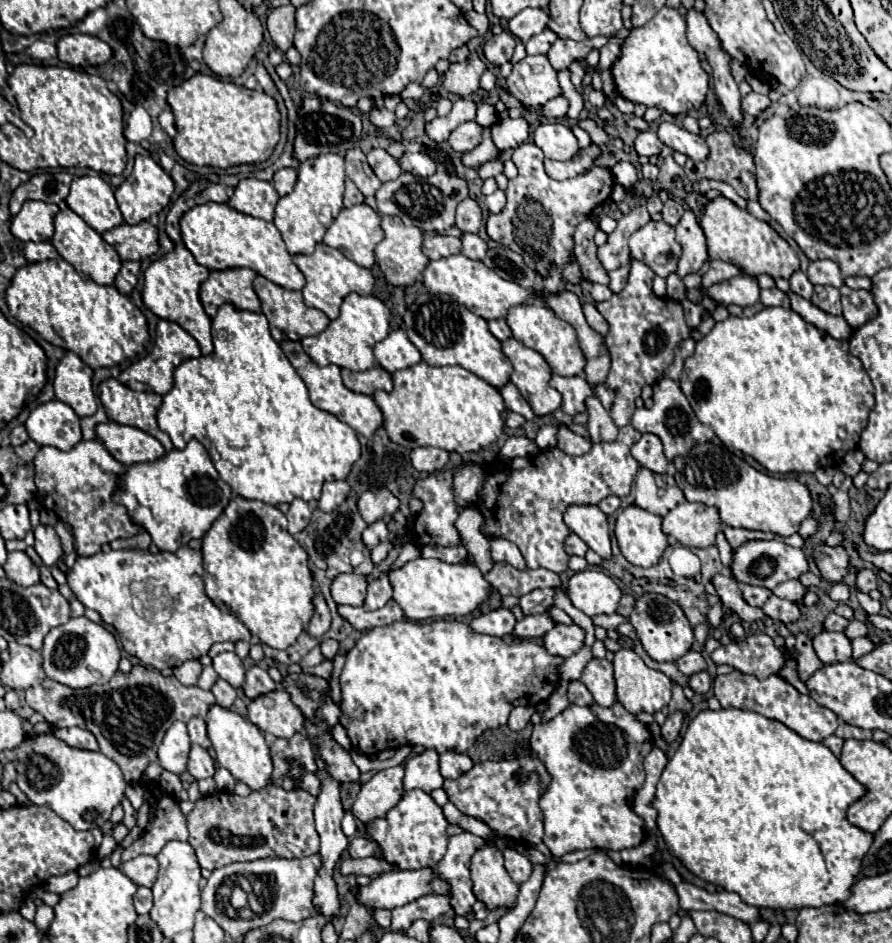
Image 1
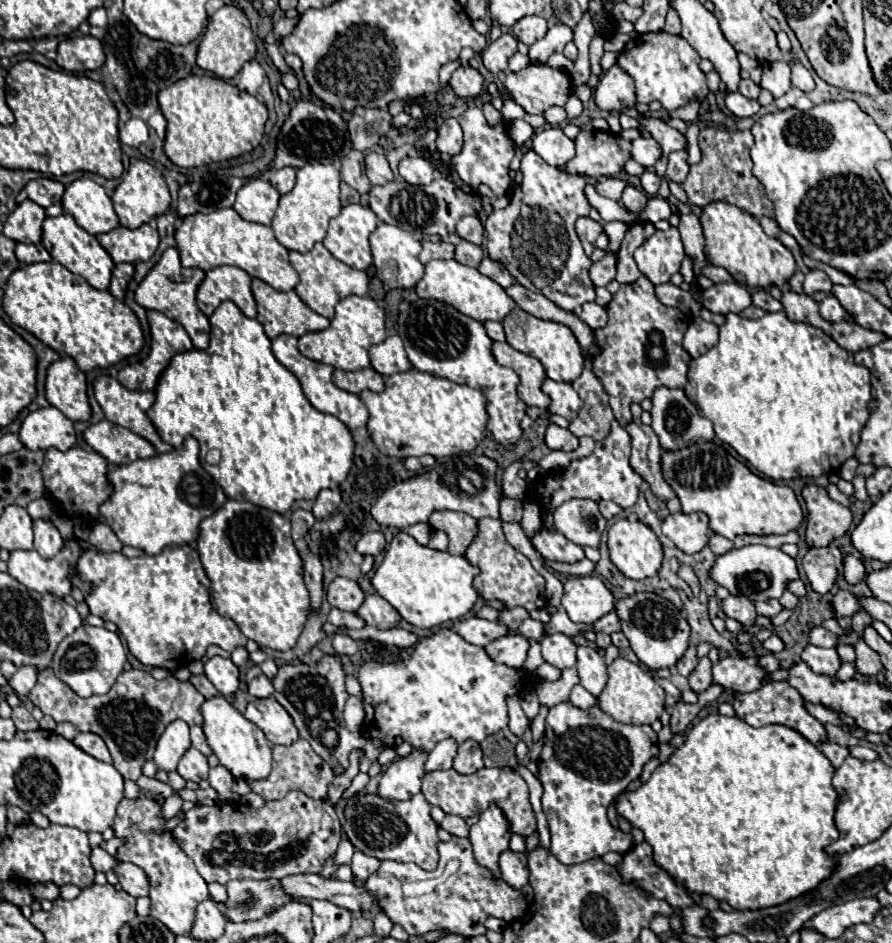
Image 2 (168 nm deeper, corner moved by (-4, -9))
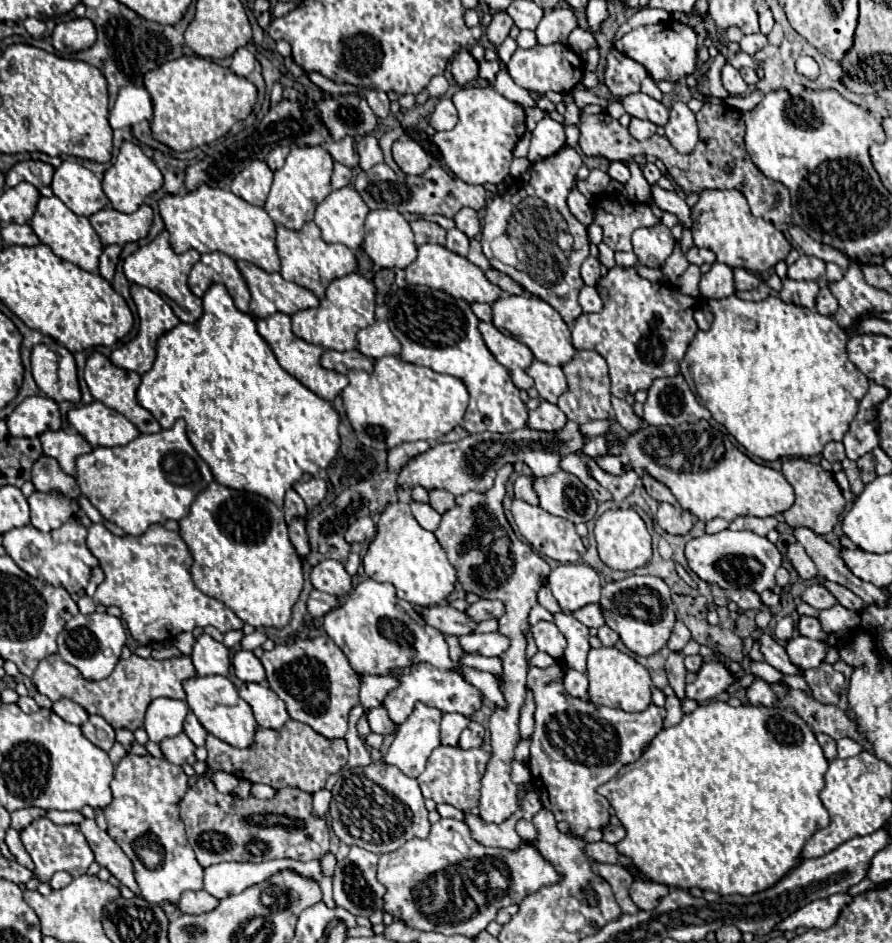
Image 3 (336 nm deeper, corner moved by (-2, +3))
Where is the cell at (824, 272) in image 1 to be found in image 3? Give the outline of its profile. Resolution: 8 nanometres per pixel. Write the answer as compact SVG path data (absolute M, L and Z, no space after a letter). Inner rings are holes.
M802 254L792 266L788 266L788 278L792 280L818 280L824 276L826 264L814 256Z

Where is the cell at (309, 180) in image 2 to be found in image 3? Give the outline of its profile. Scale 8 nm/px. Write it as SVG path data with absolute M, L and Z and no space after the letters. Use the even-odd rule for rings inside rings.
M294 146L286 156L284 166L274 172L274 182L266 198L264 210L274 220L274 224L282 224L290 230L302 228L314 218L316 206L332 192L330 176L332 156L324 150L324 146Z

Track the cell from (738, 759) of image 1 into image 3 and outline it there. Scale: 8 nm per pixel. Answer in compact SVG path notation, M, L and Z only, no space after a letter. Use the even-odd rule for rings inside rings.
M710 702L698 706L694 712L684 714L680 724L664 728L644 750L644 754L632 762L620 768L620 772L606 782L604 786L598 788L598 792L612 804L616 810L618 820L622 822L626 830L626 838L616 844L616 850L630 858L632 868L626 866L626 870L634 872L638 870L646 880L674 886L674 888L700 888L700 890L712 890L722 896L728 894L742 894L742 896L752 896L756 892L762 892L770 886L774 886L786 872L790 872L798 864L800 850L804 842L820 828L826 828L830 824L830 816L826 808L820 802L820 790L824 788L824 774L828 770L828 760L824 758L824 752L814 736L814 732L808 728L808 724L790 708L766 708L766 706L752 706L752 704L742 704L742 706L730 706L728 702Z

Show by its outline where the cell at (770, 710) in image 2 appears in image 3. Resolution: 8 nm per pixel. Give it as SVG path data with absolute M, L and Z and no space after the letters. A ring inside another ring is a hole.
M756 678L756 680L752 682L752 686L746 688L746 692L748 692L748 700L750 700L750 704L774 706L774 702L776 702L776 696L774 696L770 684L764 682L764 680L760 680L760 678Z

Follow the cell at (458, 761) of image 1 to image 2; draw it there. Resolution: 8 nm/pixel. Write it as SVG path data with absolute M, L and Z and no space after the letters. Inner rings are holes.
M466 740L464 744L458 746L458 754L454 758L454 770L458 774L474 774L480 768L484 768L482 750L474 740Z

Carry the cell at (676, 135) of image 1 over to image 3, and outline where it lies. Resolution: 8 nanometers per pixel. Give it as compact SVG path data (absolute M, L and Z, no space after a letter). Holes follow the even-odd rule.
M636 92L636 94L630 94L630 96L624 96L622 98L622 104L626 108L626 112L634 118L642 118L642 120L650 120L658 126L664 126L666 120L668 120L668 108L650 98L648 94L642 94L642 92Z

